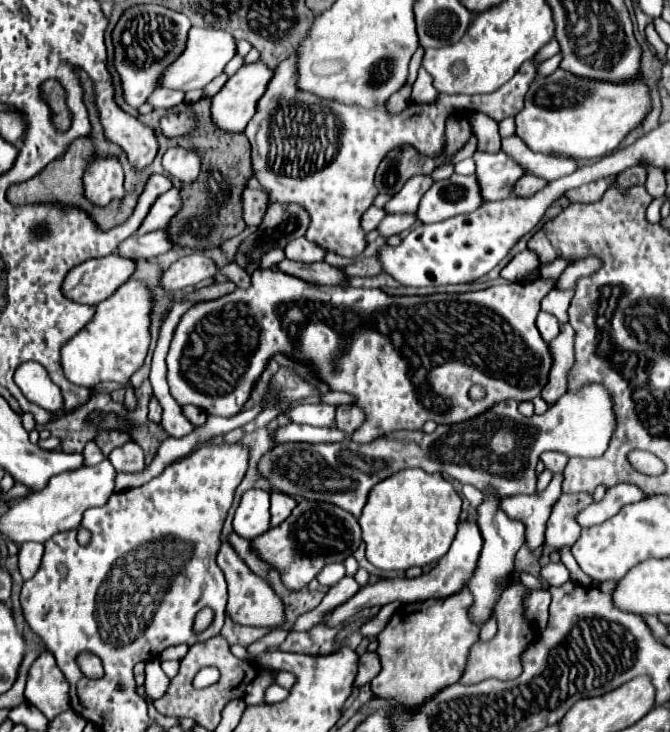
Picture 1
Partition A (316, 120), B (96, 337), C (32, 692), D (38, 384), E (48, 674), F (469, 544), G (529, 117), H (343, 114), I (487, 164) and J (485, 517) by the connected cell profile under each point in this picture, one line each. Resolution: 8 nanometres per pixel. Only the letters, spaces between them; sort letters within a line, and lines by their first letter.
A H
B
C E
D
F
G
I
J

